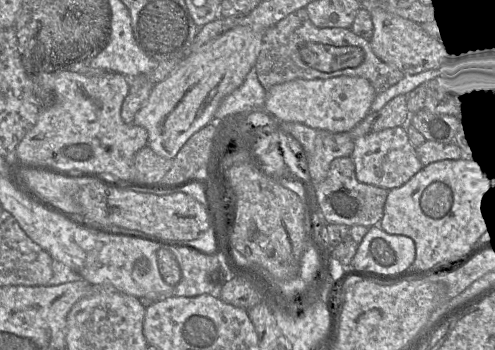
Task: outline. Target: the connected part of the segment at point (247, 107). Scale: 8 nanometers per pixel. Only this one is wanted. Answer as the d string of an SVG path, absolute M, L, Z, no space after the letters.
M252 67L244 82L220 103L213 121L229 118L234 113L264 109L266 90L260 84L256 68Z

